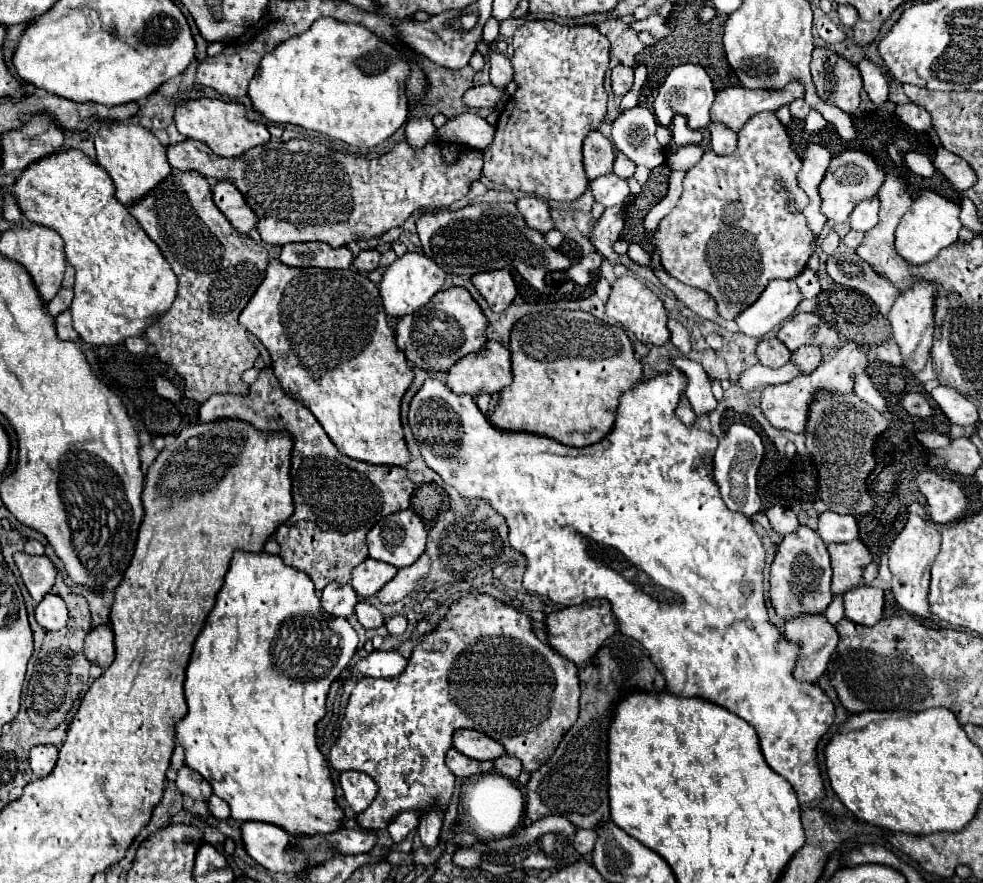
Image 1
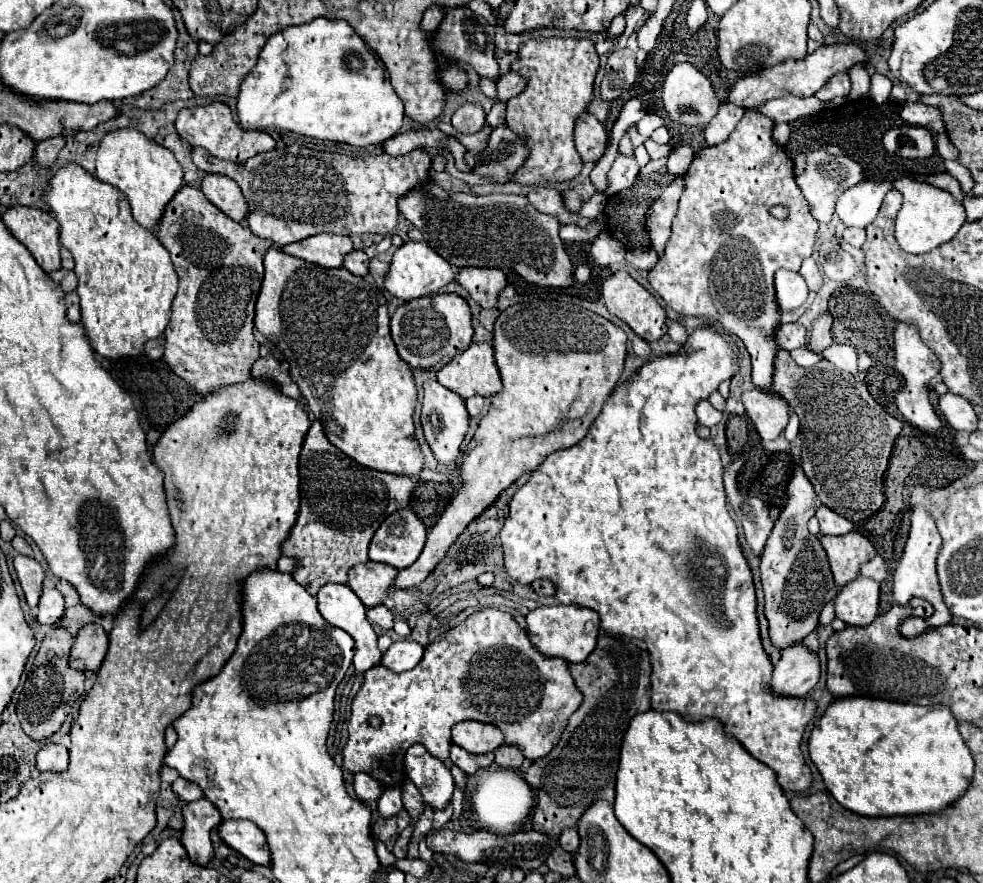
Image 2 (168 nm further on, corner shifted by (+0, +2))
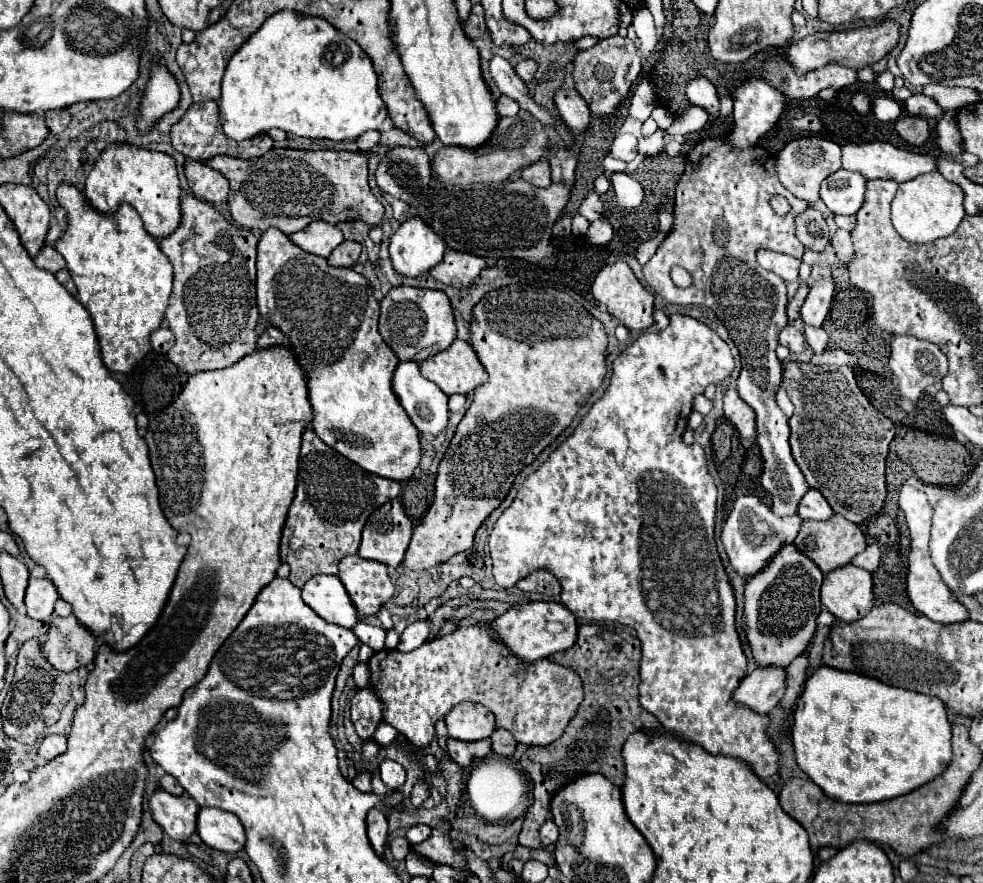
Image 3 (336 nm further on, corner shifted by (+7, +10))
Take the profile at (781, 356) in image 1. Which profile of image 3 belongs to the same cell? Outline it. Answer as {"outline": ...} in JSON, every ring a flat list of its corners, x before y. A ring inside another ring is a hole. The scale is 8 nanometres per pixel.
{"outline":[[789,362,783,370,783,384,787,388,787,394,793,402,793,406,795,406,795,412,789,418,791,454,793,454,793,460,797,462,799,470,803,472,807,484,811,488,819,490,827,498,833,512,843,514,849,522,861,524,861,522,877,516,885,504,885,498,887,498,887,488,885,488,887,446,877,444,877,436,875,436,877,432,871,430,871,426,869,426,869,410,855,410,855,408,863,408,863,402,867,402,867,408,869,408,871,402,857,386,853,368,848,365,839,367,811,366,807,362],[839,386,843,386,841,396,847,404,837,404,839,400,835,398,837,396,835,388,839,388]]}

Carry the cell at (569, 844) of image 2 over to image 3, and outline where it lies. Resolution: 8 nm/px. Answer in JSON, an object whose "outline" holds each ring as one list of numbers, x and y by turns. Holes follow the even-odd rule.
{"outline":[[547,820,547,822,541,826,541,830,539,830,541,844,543,844,543,848,547,848,547,850,553,850,553,844,557,842,557,836,559,836,559,830,557,830,557,826,555,826,553,820]]}

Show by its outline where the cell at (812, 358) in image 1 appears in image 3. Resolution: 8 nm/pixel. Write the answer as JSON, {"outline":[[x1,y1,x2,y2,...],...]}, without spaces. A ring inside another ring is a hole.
{"outline":[[821,276,821,280,815,280,801,306,801,320,819,328,825,316,829,314,833,290,835,290,835,284,831,276]]}

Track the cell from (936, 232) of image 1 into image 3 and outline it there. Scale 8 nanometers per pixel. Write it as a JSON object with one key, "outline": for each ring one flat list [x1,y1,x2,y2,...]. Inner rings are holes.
{"outline":[[939,172,919,174,913,180,901,182,899,190,891,202,891,220,895,230,907,242,933,242,937,238,949,236,957,230,963,220,963,190,955,182,945,180]]}

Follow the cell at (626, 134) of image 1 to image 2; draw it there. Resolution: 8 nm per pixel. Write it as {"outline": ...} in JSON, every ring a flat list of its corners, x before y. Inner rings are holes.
{"outline":[[646,114,646,116,636,124,636,130,638,130,644,138,650,138,650,134,652,134,658,126,662,126,662,124,664,124,664,120,658,118,656,114]]}

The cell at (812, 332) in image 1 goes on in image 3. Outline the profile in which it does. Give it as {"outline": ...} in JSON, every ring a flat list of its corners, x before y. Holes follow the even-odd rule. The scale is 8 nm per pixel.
{"outline":[[787,324,787,326,781,330,781,334,779,334,779,344,787,346,787,348,789,348,791,352,795,352,795,354,801,354,801,352,807,350,807,344,805,344,803,334,801,334,795,326,791,326,791,324]]}

